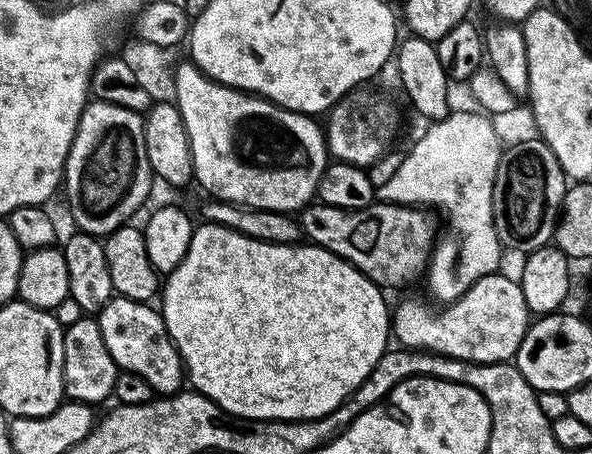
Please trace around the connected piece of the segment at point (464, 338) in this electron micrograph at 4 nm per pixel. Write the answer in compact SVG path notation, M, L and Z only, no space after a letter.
M498 272L496 274L488 274L480 278L478 282L473 283L460 298L456 299L452 304L445 310L446 322L442 324L441 331L437 334L437 346L435 346L436 353L446 358L458 358L460 362L508 362L514 357L519 348L519 344L523 340L523 336L529 331L531 325L531 315L527 308L527 300L523 300L523 292L521 291L520 281L511 279L505 275L505 272Z

